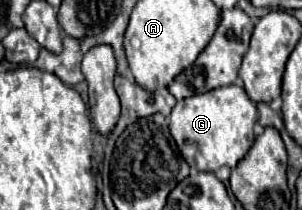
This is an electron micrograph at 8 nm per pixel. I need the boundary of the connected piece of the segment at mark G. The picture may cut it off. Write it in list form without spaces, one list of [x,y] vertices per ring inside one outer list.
[[[228,84],[222,88],[214,88],[210,92],[204,94],[194,94],[190,98],[178,100],[176,106],[172,108],[170,114],[170,134],[182,154],[182,158],[198,170],[204,172],[216,172],[220,166],[230,166],[234,168],[248,152],[248,148],[254,142],[254,124],[258,120],[258,110],[256,110],[256,102],[248,100],[248,94],[244,92],[242,86],[238,84]]]

